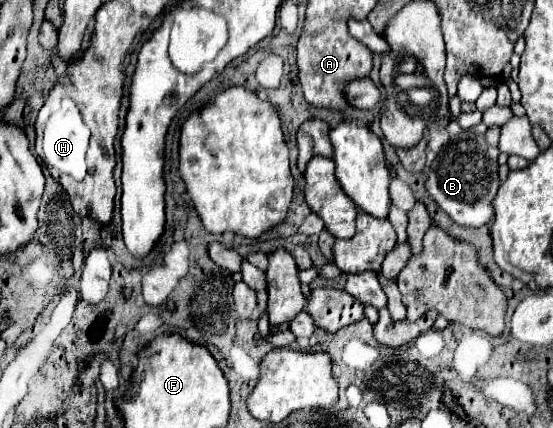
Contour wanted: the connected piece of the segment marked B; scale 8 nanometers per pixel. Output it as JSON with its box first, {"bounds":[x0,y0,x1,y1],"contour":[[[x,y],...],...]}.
{"bounds":[425,129,499,227],"contour":[[[469,129],[461,131],[455,139],[451,139],[425,173],[425,187],[429,195],[457,225],[481,227],[491,223],[493,219],[491,201],[499,189],[497,157],[499,147],[489,145],[483,135],[477,135],[473,129]]]}

